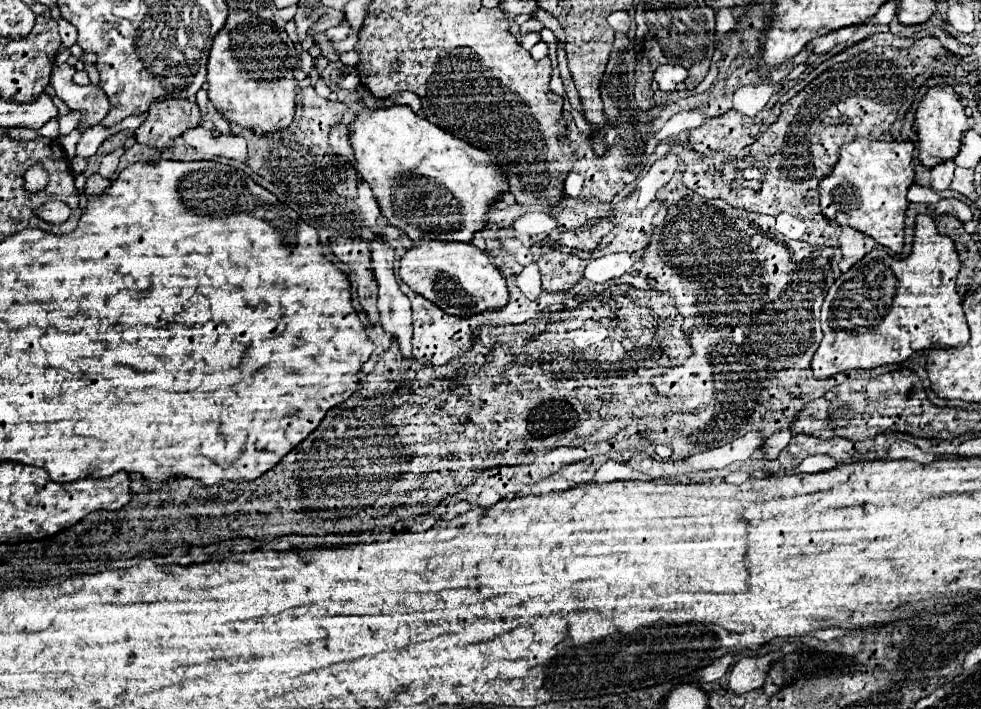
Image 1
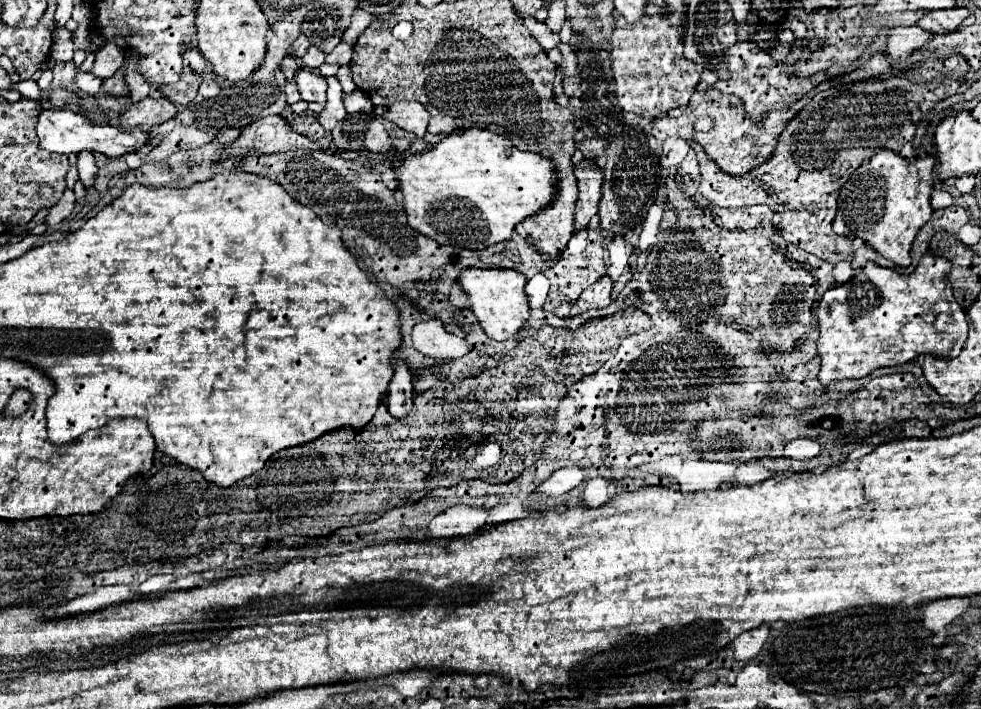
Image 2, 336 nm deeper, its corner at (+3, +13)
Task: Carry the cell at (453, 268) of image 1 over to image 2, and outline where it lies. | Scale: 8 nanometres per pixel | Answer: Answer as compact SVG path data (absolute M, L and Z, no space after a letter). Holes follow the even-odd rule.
M468 267L460 271L458 285L462 287L468 307L478 319L484 333L496 341L506 341L516 335L516 331L524 325L524 321L530 317L530 305L528 297L524 293L526 277L516 269L478 269Z

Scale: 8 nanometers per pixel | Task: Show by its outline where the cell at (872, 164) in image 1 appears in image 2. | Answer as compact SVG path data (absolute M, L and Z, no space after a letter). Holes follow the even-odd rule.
M882 149L866 159L846 181L838 193L838 211L832 223L832 231L850 239L860 237L872 249L900 267L910 265L910 247L918 229L930 219L930 193L934 157L906 159L890 149Z

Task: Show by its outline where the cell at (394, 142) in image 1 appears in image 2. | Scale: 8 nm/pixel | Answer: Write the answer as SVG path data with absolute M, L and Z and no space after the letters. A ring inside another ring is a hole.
M456 129L452 133L446 133L432 149L424 149L424 151L416 151L416 153L408 151L404 155L404 159L400 161L400 165L394 167L394 173L396 173L396 181L398 181L396 191L402 193L402 207L404 207L406 215L408 215L408 225L412 229L420 231L422 235L434 239L440 245L454 245L454 247L466 247L466 249L486 249L488 245L494 245L494 243L510 239L516 223L520 223L528 215L534 215L536 211L544 209L544 205L548 205L554 199L554 187L556 187L556 171L554 171L554 165L548 159L544 159L544 157L540 157L536 153L520 151L512 143L508 143L508 139L504 139L502 135L496 135L496 133L488 131L488 129Z

